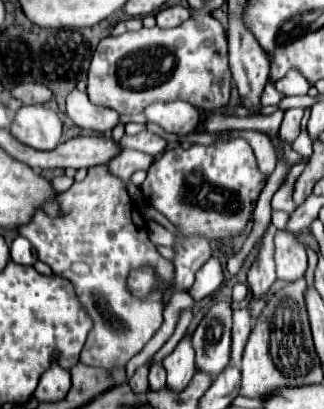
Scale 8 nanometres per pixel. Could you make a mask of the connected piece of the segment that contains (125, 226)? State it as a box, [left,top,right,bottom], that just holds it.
[19,164,173,370]

